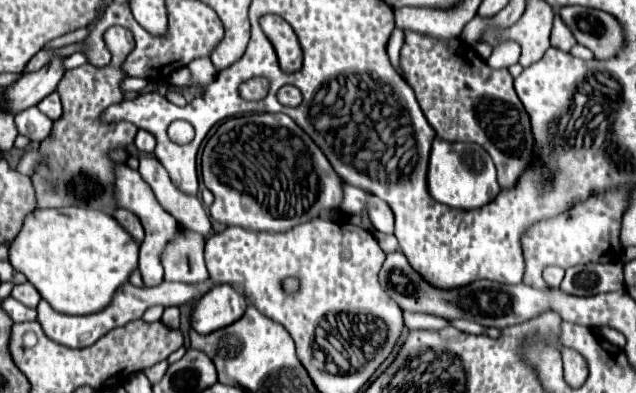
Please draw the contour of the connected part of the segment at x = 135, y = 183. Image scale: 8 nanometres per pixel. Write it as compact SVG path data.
M127 164L115 166L115 190L113 190L113 196L115 196L115 208L125 208L125 210L133 212L143 224L145 238L139 244L139 272L143 276L143 284L145 286L155 286L155 284L163 282L163 266L159 262L159 254L163 252L163 246L173 238L175 230L179 228L177 220L159 206L151 186L141 178L141 174L137 170L131 170Z

